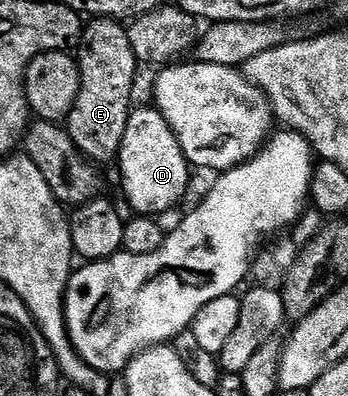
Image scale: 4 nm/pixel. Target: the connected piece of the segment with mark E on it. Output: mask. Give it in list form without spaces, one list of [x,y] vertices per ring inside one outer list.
[[[94,17],[83,26],[80,36],[82,48],[76,51],[78,68],[82,74],[80,93],[76,97],[73,109],[68,116],[70,140],[78,146],[79,151],[95,164],[112,164],[119,158],[121,143],[124,141],[124,129],[128,129],[128,117],[132,110],[130,98],[134,95],[134,78],[138,75],[140,64],[132,49],[130,32],[125,26],[121,27],[119,20],[114,17]]]

